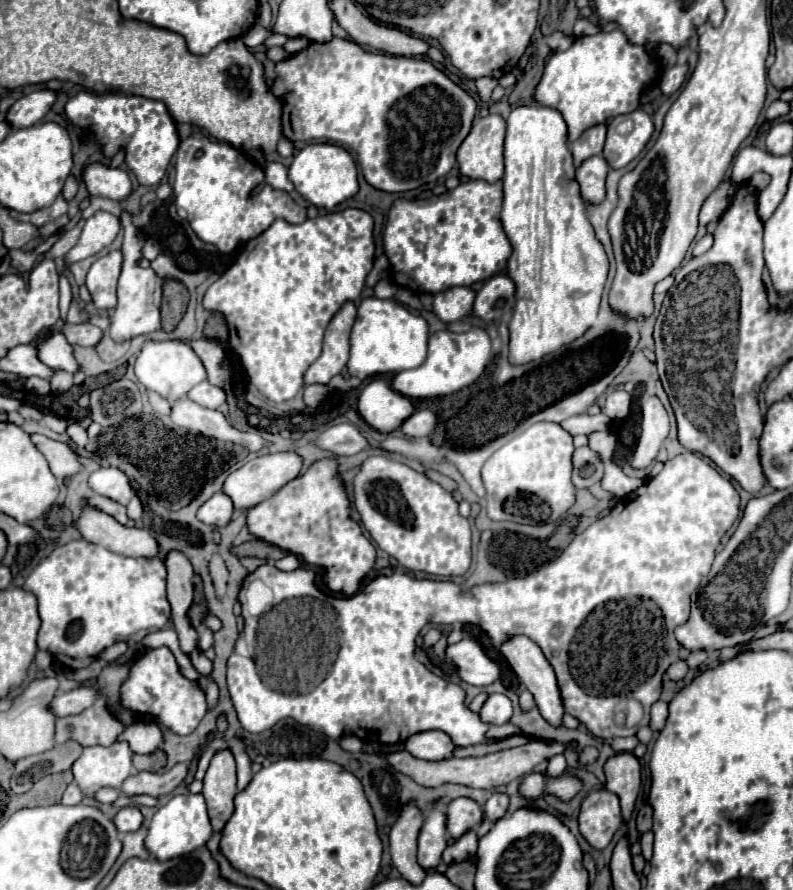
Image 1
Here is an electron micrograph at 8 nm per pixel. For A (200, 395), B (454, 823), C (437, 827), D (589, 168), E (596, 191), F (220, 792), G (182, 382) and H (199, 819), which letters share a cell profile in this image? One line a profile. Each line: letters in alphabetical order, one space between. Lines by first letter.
A
B
C
D E
F
G
H

